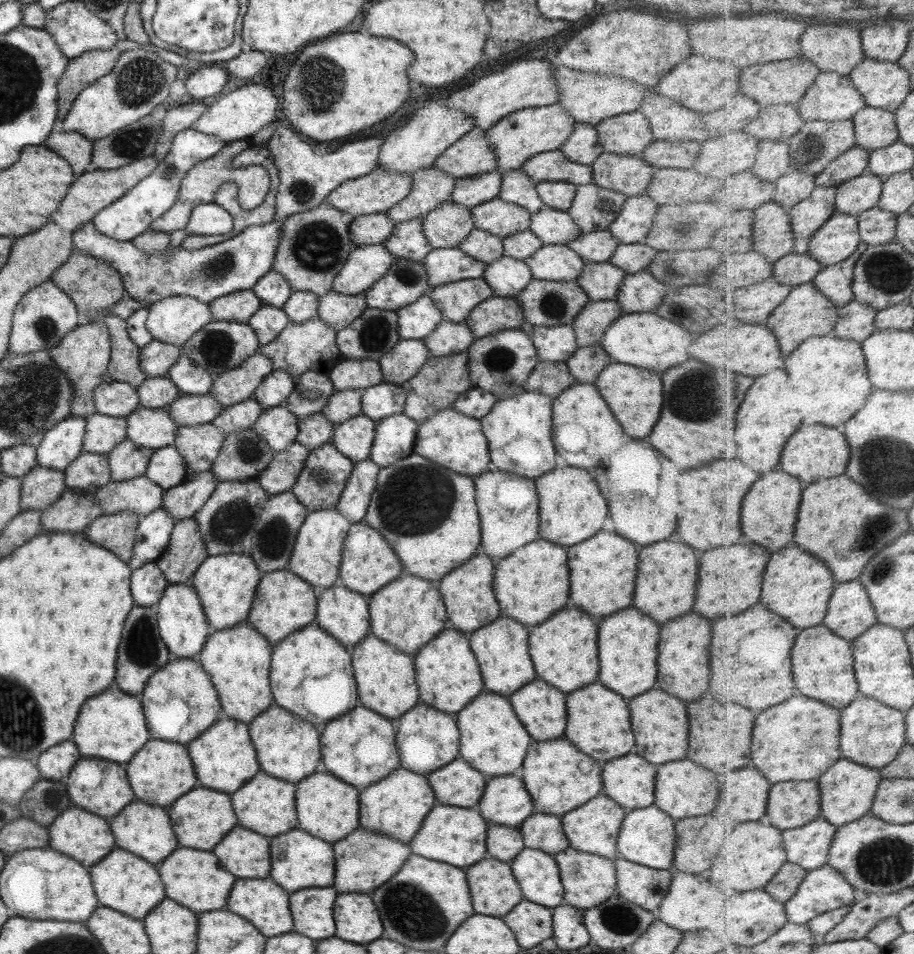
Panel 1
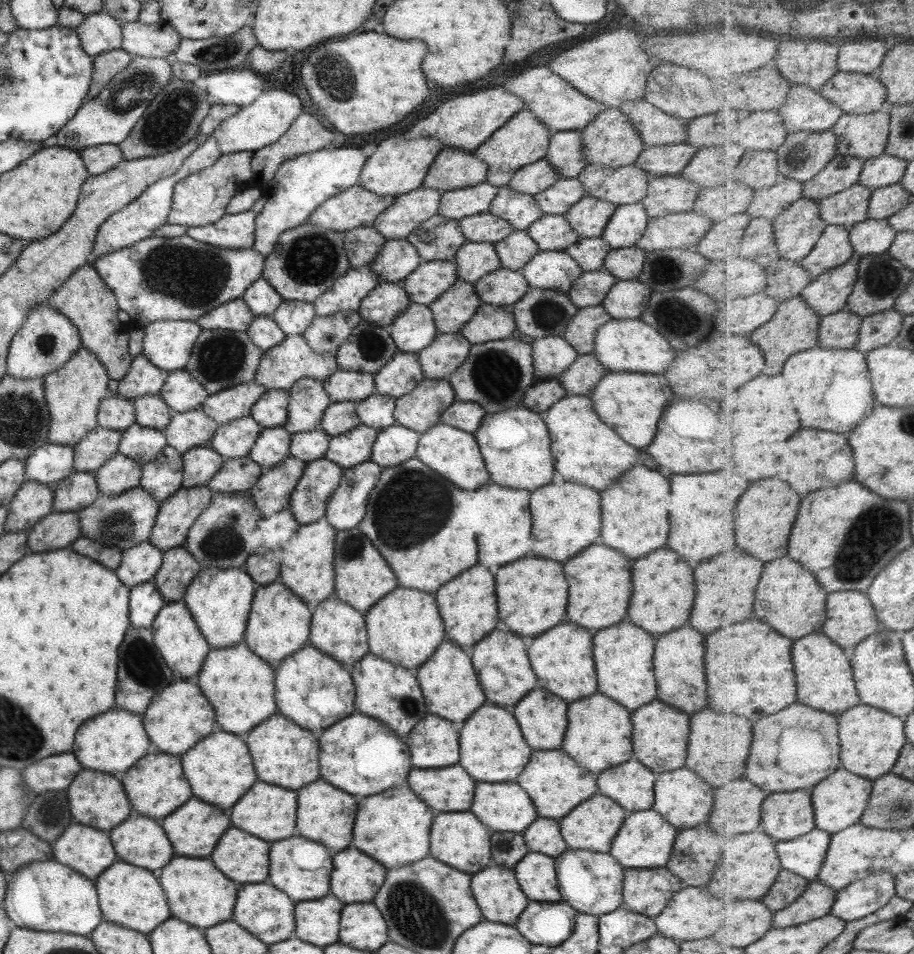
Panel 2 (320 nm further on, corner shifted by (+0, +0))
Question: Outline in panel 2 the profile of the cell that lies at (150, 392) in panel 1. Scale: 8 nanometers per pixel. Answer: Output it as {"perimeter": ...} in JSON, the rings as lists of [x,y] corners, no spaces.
{"perimeter":[[[159,394],[144,395],[132,400],[135,423],[155,431],[162,431],[169,425],[171,410],[163,403]]]}

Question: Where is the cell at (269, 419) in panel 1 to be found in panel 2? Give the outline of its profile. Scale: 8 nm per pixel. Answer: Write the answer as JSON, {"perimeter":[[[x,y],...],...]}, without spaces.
{"perimeter":[[[283,426],[263,429],[248,452],[248,458],[255,462],[261,472],[269,471],[290,456],[291,434]]]}

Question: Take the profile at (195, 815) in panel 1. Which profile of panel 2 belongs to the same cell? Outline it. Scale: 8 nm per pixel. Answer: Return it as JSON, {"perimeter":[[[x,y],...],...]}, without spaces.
{"perimeter":[[[191,798],[183,806],[177,807],[173,814],[163,818],[163,822],[161,822],[161,828],[165,830],[165,836],[169,838],[173,852],[177,856],[189,856],[189,858],[209,856],[213,852],[213,846],[217,844],[217,838],[225,832],[227,826],[229,826],[227,814],[223,814],[221,810],[217,810],[209,804],[203,804],[195,798]]]}

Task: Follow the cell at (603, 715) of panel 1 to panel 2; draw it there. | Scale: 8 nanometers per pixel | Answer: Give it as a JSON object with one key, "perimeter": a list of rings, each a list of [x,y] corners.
{"perimeter":[[[593,694],[589,698],[568,704],[567,730],[559,749],[569,755],[569,758],[584,769],[587,768],[587,772],[591,774],[599,774],[631,758],[631,722],[629,712],[623,706],[601,694]]]}

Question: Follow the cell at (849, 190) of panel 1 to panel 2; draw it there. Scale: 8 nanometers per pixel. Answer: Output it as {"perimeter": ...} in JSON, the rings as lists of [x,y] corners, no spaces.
{"perimeter":[[[855,183],[842,193],[820,199],[821,216],[829,225],[845,226],[852,229],[857,223],[869,219],[873,190],[872,187]]]}

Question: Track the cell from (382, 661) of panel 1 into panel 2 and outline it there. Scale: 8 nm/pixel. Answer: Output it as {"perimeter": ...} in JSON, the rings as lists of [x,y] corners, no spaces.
{"perimeter":[[[367,653],[360,658],[350,673],[354,684],[354,710],[373,718],[391,728],[399,738],[404,738],[426,715],[424,698],[415,676],[403,666],[397,666],[374,654]]]}

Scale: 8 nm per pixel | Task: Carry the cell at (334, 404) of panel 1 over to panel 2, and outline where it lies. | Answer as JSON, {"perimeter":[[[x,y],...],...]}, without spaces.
{"perimeter":[[[350,401],[335,402],[325,408],[318,428],[329,437],[347,433],[359,426],[359,418],[355,415],[355,403]]]}

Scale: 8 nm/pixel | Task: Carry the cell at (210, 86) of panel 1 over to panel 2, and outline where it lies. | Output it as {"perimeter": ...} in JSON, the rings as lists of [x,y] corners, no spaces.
{"perimeter":[[[225,70],[218,73],[213,72],[211,76],[205,74],[205,82],[207,82],[205,90],[211,97],[216,98],[217,103],[224,105],[247,106],[263,93],[263,80],[251,70]]]}

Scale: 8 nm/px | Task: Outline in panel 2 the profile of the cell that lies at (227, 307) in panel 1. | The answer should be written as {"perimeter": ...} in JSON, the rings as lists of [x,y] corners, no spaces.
{"perimeter":[[[235,298],[200,316],[195,321],[203,330],[233,330],[245,332],[254,319],[243,299]]]}

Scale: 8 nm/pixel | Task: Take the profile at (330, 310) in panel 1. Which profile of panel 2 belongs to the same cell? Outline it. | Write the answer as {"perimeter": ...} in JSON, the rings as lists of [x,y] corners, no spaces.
{"perimeter":[[[345,310],[329,316],[315,315],[302,337],[315,354],[333,353],[360,322],[361,317],[355,310]]]}

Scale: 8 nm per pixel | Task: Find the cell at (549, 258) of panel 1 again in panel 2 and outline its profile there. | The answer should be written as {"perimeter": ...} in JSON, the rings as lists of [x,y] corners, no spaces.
{"perimeter":[[[539,251],[529,259],[529,262],[525,263],[520,273],[531,288],[556,289],[566,293],[573,286],[573,281],[583,274],[583,270],[563,251]]]}

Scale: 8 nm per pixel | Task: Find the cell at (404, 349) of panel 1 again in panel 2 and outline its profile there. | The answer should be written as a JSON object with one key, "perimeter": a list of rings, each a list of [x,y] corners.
{"perimeter":[[[395,353],[373,374],[374,393],[397,399],[423,380],[416,353]]]}

